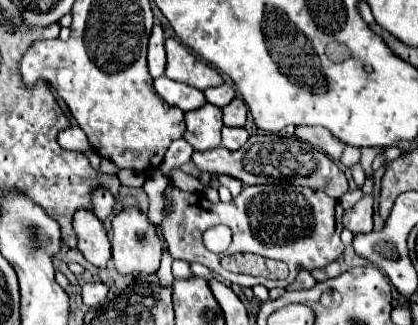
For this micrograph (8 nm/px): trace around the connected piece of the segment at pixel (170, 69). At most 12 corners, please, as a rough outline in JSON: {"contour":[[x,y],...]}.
{"contour":[[169,38],[167,78],[197,90],[223,84],[219,72]]}

